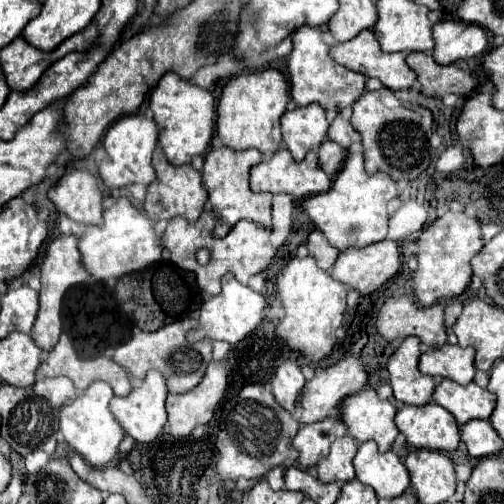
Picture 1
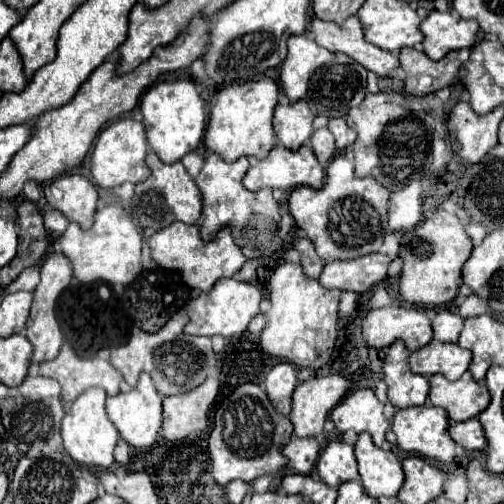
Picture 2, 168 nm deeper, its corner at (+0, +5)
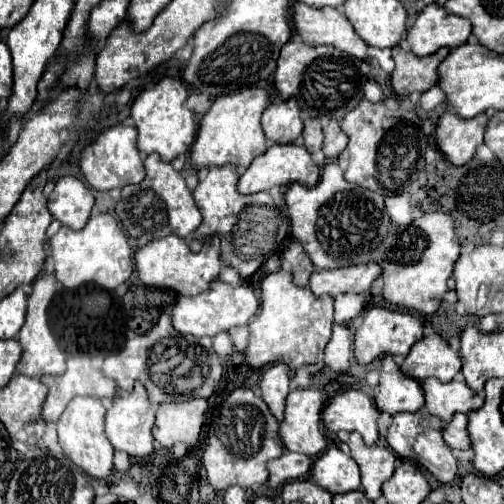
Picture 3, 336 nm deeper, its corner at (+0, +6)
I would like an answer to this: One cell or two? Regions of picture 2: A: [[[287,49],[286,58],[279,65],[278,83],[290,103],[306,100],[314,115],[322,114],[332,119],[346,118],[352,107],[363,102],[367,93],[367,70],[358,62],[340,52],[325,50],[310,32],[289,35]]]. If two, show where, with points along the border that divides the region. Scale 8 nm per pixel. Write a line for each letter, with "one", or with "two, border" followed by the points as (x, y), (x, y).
A: one

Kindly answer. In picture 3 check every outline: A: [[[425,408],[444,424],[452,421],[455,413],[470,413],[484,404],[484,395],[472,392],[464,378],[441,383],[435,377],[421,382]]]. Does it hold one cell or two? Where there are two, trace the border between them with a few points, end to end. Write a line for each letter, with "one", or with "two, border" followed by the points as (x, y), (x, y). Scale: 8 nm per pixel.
A: one

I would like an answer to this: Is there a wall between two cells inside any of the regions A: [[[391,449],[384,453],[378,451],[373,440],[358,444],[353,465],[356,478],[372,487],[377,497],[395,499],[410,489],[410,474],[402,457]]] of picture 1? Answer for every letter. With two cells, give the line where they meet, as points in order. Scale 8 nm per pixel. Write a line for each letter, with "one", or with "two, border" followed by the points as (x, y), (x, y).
A: one

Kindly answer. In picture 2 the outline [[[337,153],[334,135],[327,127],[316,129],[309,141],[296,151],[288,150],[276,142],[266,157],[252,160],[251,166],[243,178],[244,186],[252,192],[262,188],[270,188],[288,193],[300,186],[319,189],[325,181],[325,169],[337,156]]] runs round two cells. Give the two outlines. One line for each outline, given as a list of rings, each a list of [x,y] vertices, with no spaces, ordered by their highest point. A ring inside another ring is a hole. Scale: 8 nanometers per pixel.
[[[319,128],[312,133],[312,137],[308,141],[311,145],[313,154],[320,162],[321,166],[327,167],[332,160],[337,156],[338,149],[334,135],[330,133],[329,128]]]
[[[276,142],[266,157],[252,160],[248,172],[244,175],[243,183],[252,192],[262,188],[270,188],[280,189],[288,193],[300,186],[311,186],[319,189],[325,181],[325,169],[316,159],[308,142],[296,151],[288,150]]]

